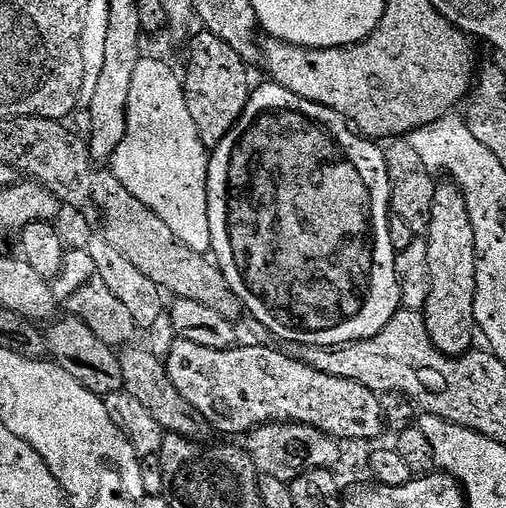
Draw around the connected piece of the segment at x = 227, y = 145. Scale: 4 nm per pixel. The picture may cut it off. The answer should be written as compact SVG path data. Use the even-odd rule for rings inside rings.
M265 82L261 88L251 89L246 110L238 122L226 134L224 141L211 153L208 162L208 213L210 214L211 255L221 274L226 278L230 290L241 302L243 311L248 312L268 332L273 332L280 340L288 340L289 345L309 344L310 346L338 346L339 344L357 344L360 340L369 340L387 326L401 310L401 298L398 278L395 274L397 246L392 245L392 228L388 225L391 209L391 186L387 176L385 149L379 143L358 135L351 124L342 126L345 118L334 110L321 104L298 98L282 86ZM302 110L308 114L308 130L302 130ZM326 146L348 146L348 158L342 162L332 162L332 148Z

